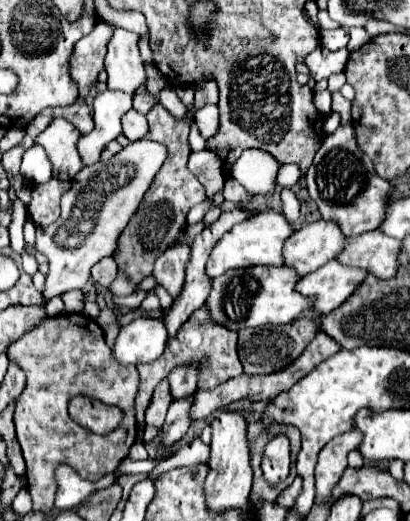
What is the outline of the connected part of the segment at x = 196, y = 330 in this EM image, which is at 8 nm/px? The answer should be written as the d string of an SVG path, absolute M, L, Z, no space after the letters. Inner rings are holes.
M206 308L196 310L188 318L188 322L182 326L182 330L174 338L174 342L168 344L168 348L162 354L162 358L154 360L152 364L138 366L138 372L140 372L140 390L138 390L136 402L134 402L136 424L140 428L144 428L144 412L146 412L146 406L148 406L150 398L152 398L154 388L170 374L172 368L176 368L176 366L190 366L190 362L196 362L198 354L210 354L210 368L204 368L202 376L198 376L198 388L216 388L218 384L222 384L222 382L226 382L230 378L240 376L242 374L242 364L238 360L236 340L238 340L236 332L230 332L230 330L226 330L226 328L210 322L210 314L206 314Z

